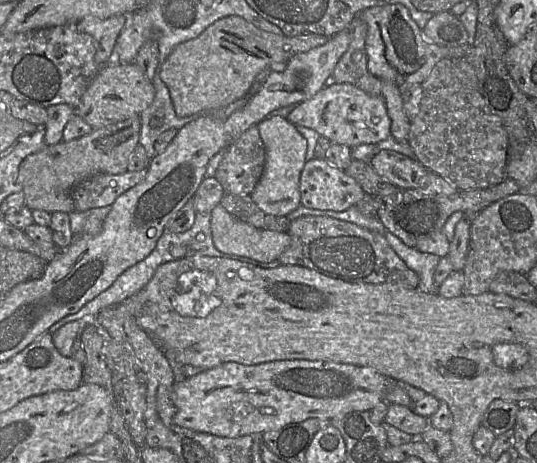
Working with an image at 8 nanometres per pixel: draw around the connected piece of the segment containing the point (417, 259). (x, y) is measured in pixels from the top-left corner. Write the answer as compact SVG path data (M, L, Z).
M388 230L384 235L396 254L419 276L418 288L425 292L438 293L439 287L435 286L433 276L440 257L435 254L420 252L416 248L410 248Z

